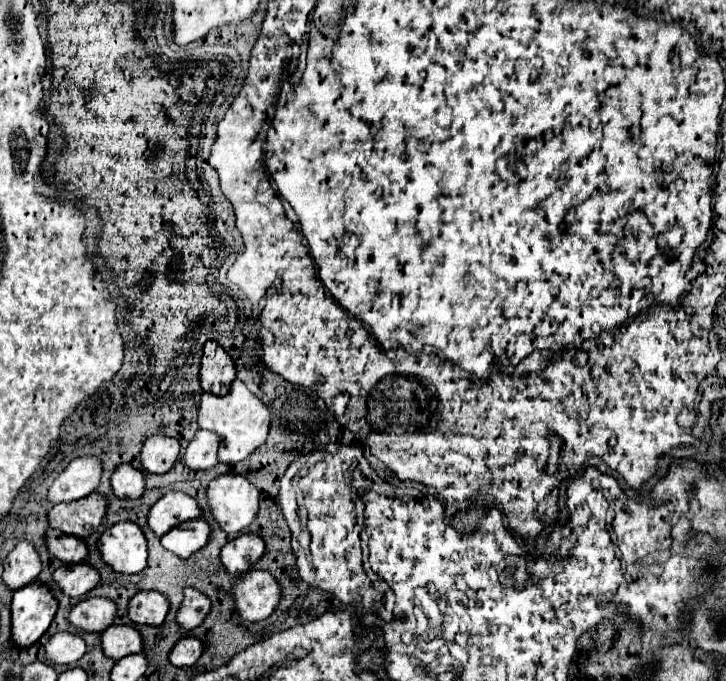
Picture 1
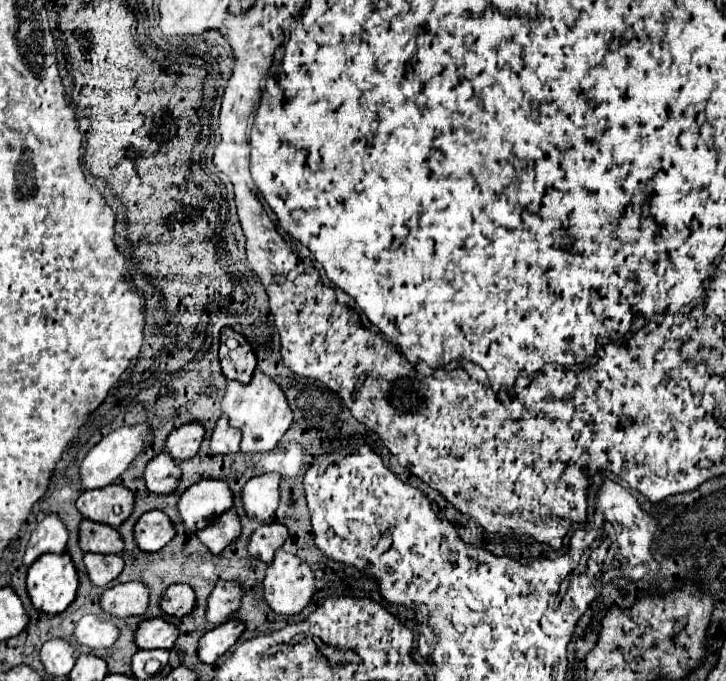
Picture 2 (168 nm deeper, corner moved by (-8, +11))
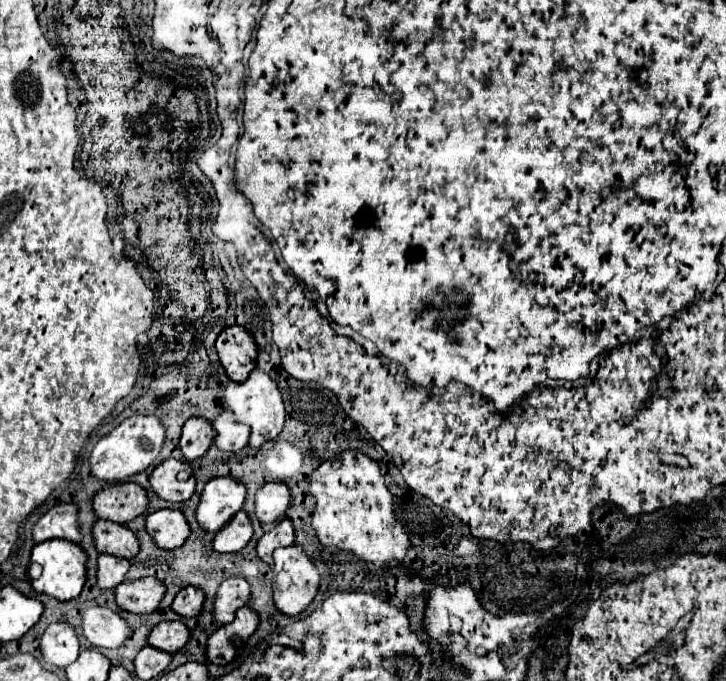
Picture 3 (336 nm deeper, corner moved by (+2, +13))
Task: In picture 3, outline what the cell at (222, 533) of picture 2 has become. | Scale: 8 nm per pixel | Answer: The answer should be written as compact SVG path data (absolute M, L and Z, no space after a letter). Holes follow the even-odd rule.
M239 512L239 514L235 514L235 518L225 528L221 528L215 534L213 550L239 552L249 544L251 536L253 536L253 524L251 524L247 512Z

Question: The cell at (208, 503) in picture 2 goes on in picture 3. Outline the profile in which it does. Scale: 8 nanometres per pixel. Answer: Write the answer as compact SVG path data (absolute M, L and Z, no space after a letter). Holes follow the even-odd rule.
M231 476L213 478L207 482L197 508L201 528L219 532L239 510L243 510L247 488Z

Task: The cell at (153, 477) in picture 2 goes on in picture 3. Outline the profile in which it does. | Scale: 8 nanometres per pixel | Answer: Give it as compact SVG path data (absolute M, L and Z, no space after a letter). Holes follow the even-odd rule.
M169 458L161 462L149 476L153 490L169 502L185 502L195 492L195 476L187 462Z

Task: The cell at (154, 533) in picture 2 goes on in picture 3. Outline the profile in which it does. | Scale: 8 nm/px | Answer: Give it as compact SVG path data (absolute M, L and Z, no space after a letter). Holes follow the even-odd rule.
M179 508L157 510L147 516L147 532L161 548L179 548L189 538L189 522Z

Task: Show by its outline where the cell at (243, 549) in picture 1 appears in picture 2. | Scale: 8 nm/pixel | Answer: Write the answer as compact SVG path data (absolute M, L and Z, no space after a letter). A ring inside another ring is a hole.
M273 522L273 524L263 524L261 528L257 528L247 544L247 550L251 556L271 564L275 550L287 540L287 528L283 528L283 524Z

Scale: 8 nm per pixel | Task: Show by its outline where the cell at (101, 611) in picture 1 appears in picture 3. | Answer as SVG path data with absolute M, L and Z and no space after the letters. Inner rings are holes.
M139 578L115 588L117 606L133 614L151 614L161 604L167 586L159 578Z

